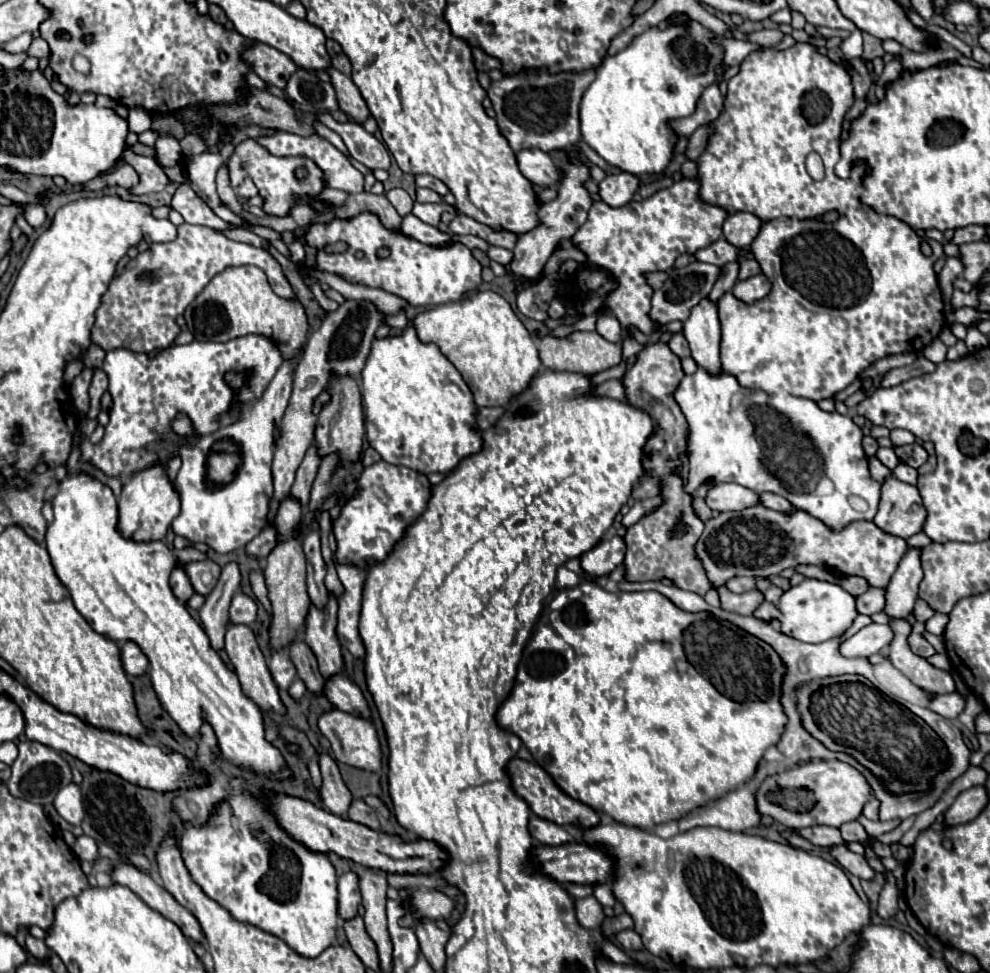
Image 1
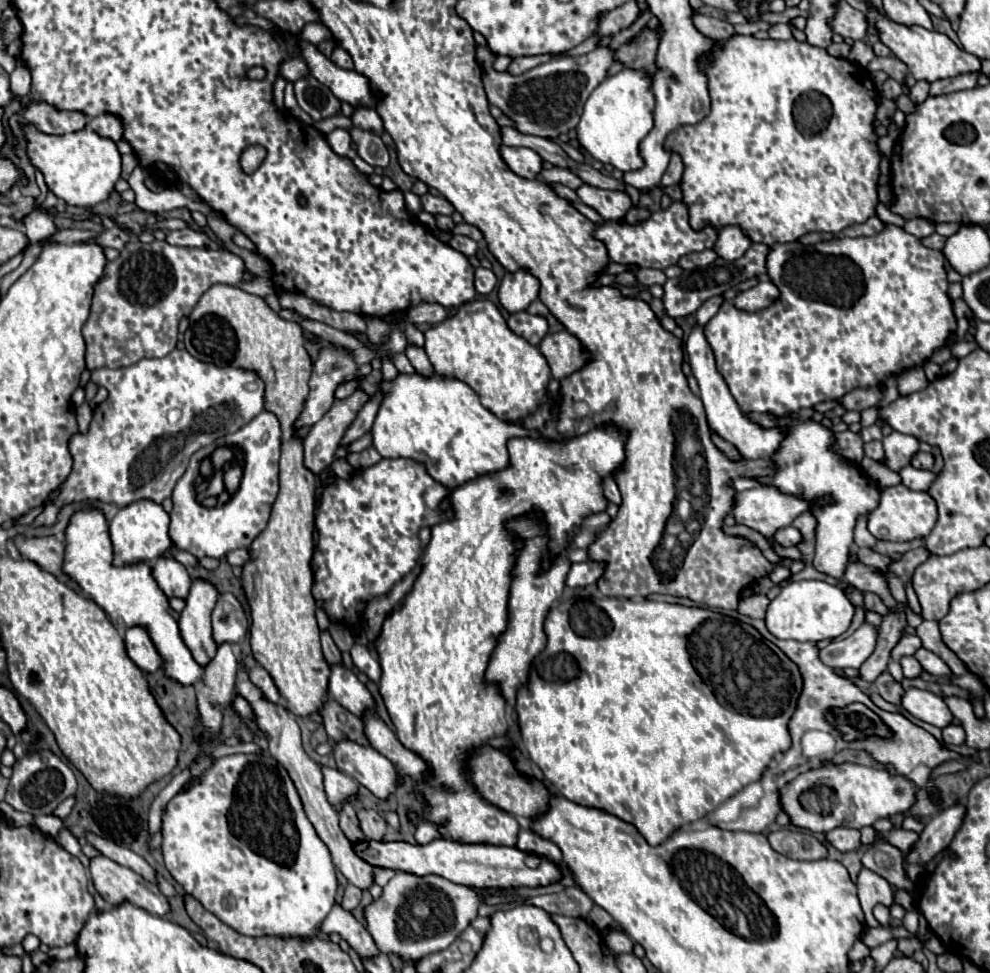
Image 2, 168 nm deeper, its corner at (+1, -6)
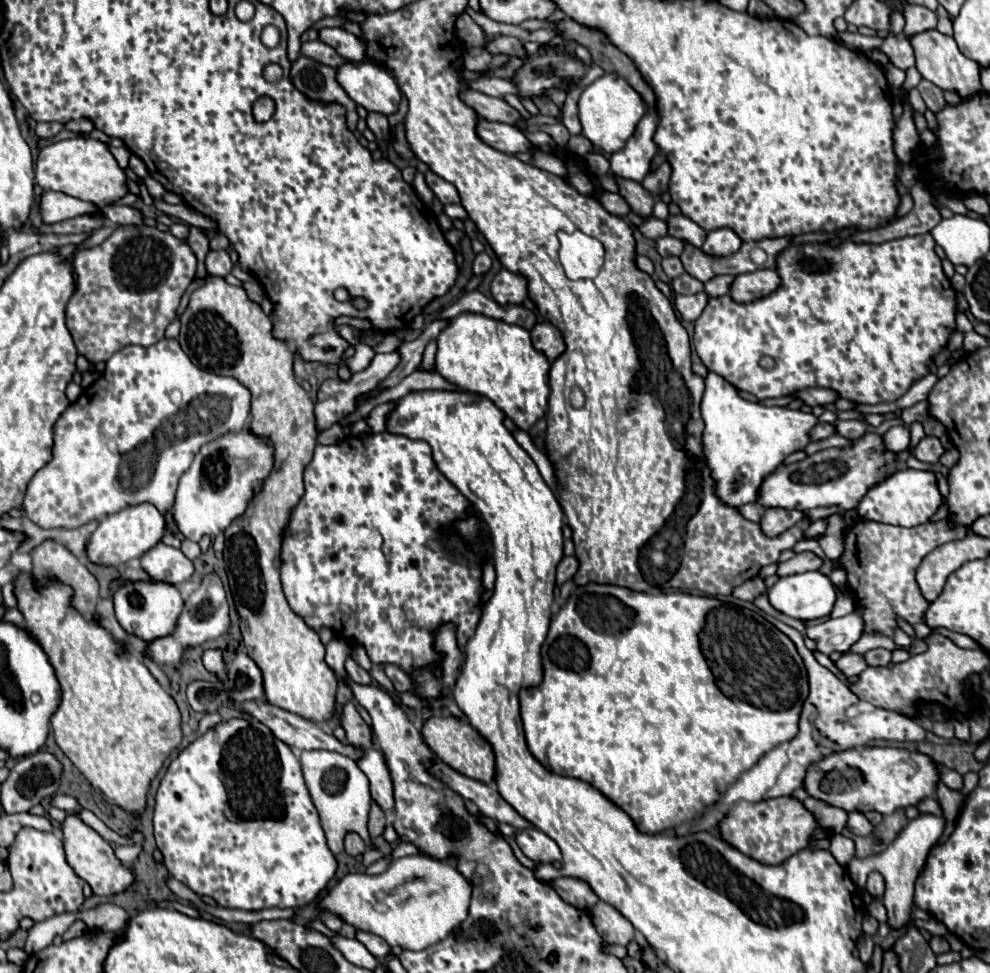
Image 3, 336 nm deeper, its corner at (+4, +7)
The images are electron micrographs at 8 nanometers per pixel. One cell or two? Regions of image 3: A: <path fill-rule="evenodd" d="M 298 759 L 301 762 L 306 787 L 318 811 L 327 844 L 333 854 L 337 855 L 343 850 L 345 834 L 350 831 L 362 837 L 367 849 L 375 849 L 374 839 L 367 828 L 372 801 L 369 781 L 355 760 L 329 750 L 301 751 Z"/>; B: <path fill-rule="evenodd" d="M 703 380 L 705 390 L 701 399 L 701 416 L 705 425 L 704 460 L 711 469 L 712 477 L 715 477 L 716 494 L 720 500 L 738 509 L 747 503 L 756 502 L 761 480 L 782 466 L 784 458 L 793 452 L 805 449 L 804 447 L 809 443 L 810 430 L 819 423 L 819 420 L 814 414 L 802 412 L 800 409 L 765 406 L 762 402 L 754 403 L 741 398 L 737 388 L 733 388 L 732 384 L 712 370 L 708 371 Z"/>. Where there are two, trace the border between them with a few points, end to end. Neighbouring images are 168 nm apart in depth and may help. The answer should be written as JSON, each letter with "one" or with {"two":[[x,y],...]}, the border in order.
{"A":"one","B":"one"}

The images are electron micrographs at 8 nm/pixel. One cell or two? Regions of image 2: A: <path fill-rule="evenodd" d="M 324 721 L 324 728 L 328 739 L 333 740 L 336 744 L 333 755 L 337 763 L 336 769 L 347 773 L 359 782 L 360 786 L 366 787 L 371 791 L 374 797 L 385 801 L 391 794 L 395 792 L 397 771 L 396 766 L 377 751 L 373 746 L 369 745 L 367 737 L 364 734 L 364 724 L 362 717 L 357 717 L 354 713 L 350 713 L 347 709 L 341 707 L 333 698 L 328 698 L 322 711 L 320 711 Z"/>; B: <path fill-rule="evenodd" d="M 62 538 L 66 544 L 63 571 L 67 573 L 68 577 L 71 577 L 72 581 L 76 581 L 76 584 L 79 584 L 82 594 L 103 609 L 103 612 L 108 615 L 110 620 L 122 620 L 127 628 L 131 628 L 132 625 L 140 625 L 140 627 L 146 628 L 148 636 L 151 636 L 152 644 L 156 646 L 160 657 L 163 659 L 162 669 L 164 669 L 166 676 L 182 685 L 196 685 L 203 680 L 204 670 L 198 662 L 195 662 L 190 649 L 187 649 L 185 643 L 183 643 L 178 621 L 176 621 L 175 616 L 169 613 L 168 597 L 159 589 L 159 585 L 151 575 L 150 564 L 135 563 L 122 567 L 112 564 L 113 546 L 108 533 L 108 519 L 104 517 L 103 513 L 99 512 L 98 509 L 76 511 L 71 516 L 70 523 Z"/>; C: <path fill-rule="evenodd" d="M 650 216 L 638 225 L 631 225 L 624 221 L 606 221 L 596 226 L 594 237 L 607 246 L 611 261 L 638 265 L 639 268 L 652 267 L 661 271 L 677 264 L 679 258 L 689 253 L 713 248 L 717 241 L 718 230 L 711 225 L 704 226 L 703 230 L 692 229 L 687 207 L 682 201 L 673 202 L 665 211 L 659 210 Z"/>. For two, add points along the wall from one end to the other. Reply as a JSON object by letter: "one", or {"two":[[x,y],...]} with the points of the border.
{"A":{"two":[[335,743],[339,740],[351,740],[359,744],[368,745]]},"B":"one","C":"one"}

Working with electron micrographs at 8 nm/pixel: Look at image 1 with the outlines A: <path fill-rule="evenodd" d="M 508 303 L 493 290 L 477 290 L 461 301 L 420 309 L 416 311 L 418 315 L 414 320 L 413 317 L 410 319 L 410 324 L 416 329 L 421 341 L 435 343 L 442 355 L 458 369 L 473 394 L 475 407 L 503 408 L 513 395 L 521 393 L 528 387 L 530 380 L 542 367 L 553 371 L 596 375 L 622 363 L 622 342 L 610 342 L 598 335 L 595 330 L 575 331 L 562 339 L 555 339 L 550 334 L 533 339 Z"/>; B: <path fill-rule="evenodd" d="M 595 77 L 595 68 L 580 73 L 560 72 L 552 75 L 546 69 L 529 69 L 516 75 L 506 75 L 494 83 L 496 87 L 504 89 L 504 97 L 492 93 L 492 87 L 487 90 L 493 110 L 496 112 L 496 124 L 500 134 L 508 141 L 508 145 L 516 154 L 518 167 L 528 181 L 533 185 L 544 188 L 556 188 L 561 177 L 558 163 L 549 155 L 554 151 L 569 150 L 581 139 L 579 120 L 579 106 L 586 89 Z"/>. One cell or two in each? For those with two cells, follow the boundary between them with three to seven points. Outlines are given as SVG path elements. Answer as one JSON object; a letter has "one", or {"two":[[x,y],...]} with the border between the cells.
{"A":{"two":[[535,339],[534,343],[542,366]]},"B":{"two":[[548,153],[539,148],[529,147],[522,148],[516,154]]}}

